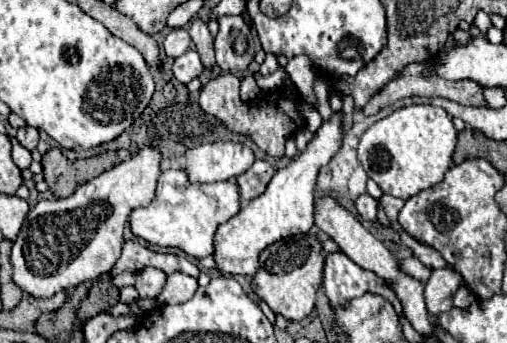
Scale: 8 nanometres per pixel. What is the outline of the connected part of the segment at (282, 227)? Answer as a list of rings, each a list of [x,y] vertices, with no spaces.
[[[333,113],[329,121],[323,121],[319,131],[313,135],[313,139],[309,141],[307,149],[289,161],[289,165],[281,167],[275,171],[273,179],[269,181],[265,193],[261,193],[259,197],[255,197],[253,201],[247,203],[247,207],[241,207],[241,211],[231,217],[227,223],[223,223],[219,229],[217,229],[217,235],[215,235],[215,261],[217,261],[217,267],[223,271],[223,273],[231,273],[231,275],[237,275],[237,273],[243,273],[243,275],[255,275],[257,269],[259,269],[259,253],[279,241],[279,239],[285,239],[289,235],[301,235],[301,233],[307,233],[311,227],[313,227],[313,199],[315,199],[315,183],[317,183],[317,175],[319,175],[319,169],[323,165],[327,165],[333,155],[339,151],[341,147],[341,141],[343,141],[343,113]]]

